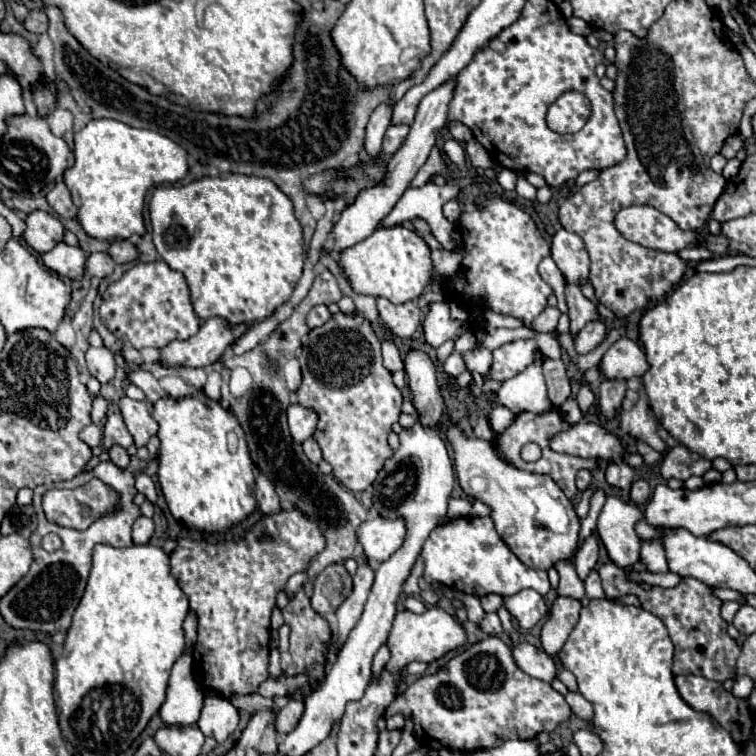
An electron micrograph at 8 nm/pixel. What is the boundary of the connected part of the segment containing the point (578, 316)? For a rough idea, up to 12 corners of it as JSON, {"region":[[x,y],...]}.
{"region":[[575,284],[565,286],[571,336],[599,320],[597,306]]}

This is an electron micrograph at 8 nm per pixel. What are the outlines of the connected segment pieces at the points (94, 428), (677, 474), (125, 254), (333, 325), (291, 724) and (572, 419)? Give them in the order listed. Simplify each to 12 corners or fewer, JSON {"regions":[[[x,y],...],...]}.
{"regions":[[[89,424],[81,432],[81,440],[93,448],[101,444],[101,430]],[[671,448],[661,464],[661,476],[687,480],[711,470],[711,462]],[[117,240],[107,254],[115,264],[137,258],[137,248],[129,240]],[[361,316],[309,332],[299,404],[333,476],[367,490],[401,392]],[[291,698],[275,714],[277,734],[289,734],[301,714],[303,700]],[[569,398],[559,412],[567,424],[577,424],[583,418],[577,402]]]}

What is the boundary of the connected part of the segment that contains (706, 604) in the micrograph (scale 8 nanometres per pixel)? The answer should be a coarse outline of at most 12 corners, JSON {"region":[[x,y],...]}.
{"region":[[609,562],[607,598],[635,594],[675,644],[673,674],[733,680],[741,648],[695,578],[643,590]]}

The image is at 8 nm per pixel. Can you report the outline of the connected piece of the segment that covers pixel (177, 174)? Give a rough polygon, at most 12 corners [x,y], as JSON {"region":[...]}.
{"region":[[91,120],[65,184],[83,230],[143,236],[151,186],[189,172],[153,130]]}

